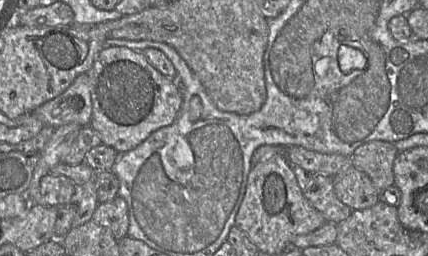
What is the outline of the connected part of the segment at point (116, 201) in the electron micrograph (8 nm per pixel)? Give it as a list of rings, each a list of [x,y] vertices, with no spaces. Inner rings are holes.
[[[117,195],[111,201],[99,203],[93,213],[92,220],[108,227],[116,240],[127,235],[129,228],[128,206],[124,198]]]

